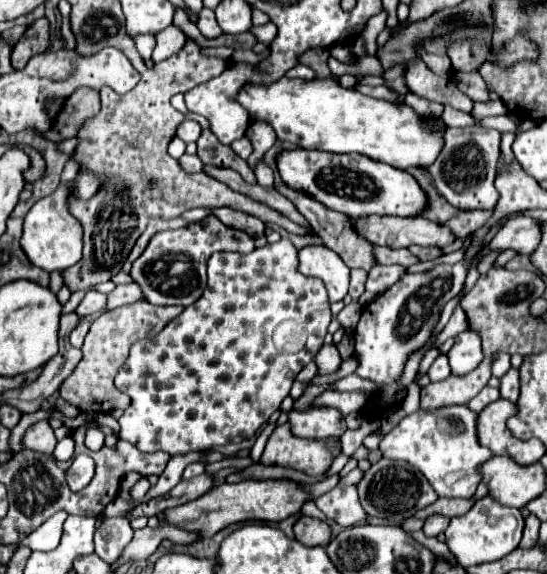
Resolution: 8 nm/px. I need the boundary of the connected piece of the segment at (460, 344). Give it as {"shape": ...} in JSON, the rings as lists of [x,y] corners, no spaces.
{"shape":[[[463,331],[455,337],[455,345],[447,353],[451,375],[467,375],[473,371],[481,361],[481,339],[473,331]]]}

